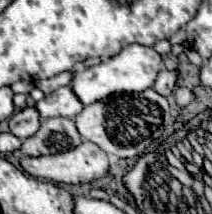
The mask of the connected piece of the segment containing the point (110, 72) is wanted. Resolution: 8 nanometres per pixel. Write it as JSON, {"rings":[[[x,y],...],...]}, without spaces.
{"rings":[[[131,44],[131,46],[125,46],[113,58],[97,64],[97,66],[77,70],[71,80],[71,88],[73,88],[75,96],[87,106],[87,104],[93,104],[95,100],[101,100],[115,92],[143,92],[143,90],[151,88],[161,66],[163,66],[163,60],[153,48],[147,48],[141,44]]]}

